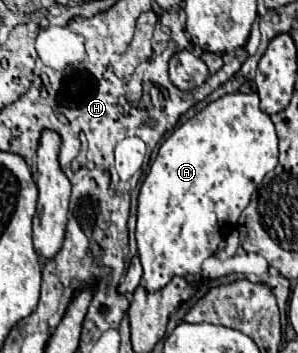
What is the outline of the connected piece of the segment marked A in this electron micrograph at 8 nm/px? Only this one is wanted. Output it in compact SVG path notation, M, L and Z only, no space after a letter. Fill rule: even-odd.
M257 93L225 95L177 127L159 147L159 153L139 191L135 239L143 265L143 289L153 293L165 287L173 277L199 273L203 261L211 257L219 243L237 227L237 219L249 205L253 191L275 165L277 135L271 117L259 109Z

